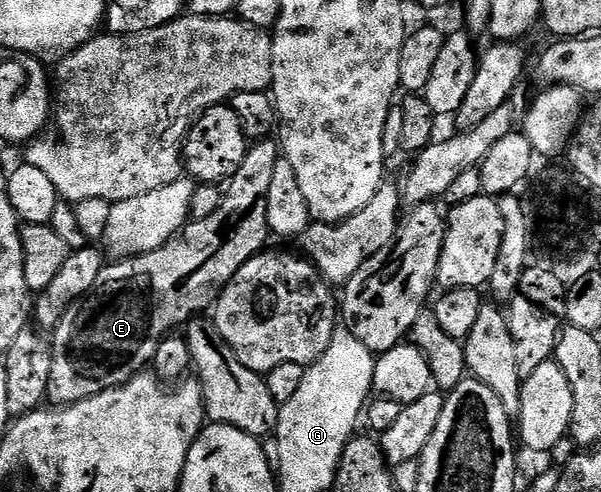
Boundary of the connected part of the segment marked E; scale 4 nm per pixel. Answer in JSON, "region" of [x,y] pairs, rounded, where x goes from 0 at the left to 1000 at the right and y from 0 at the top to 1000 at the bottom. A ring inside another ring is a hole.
{"region":[[[459,285],[421,287],[411,307],[411,323],[404,323],[404,339],[381,362],[364,421],[351,429],[344,445],[316,447],[293,482],[258,510],[176,537],[158,583],[121,614],[101,642],[93,669],[87,671],[88,728],[80,813],[90,825],[121,823],[151,803],[198,787],[228,764],[253,736],[258,713],[265,713],[265,697],[293,671],[288,669],[293,661],[306,663],[323,644],[339,638],[359,614],[391,551],[443,504],[441,488],[451,482],[444,453],[444,388],[463,325]]]}

